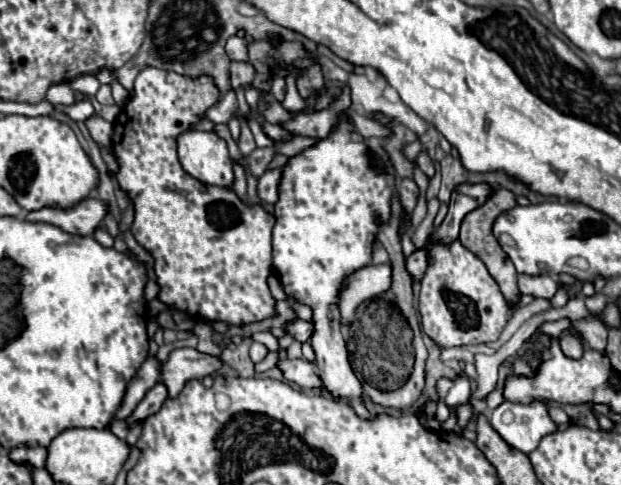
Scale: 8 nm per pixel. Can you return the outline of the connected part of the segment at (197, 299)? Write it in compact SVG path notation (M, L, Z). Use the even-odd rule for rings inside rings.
M145 68L139 72L137 80L135 80L135 90L133 90L133 98L129 98L129 102L123 106L121 114L117 116L117 122L115 122L115 132L113 132L113 154L117 156L117 162L119 162L119 172L115 176L115 180L119 182L119 186L129 194L129 198L133 200L135 204L135 222L131 226L131 232L135 236L135 240L153 256L155 260L155 276L157 276L157 284L159 284L159 300L163 304L167 304L169 308L175 308L175 310L181 310L181 312L187 312L189 316L193 318L199 318L199 320L209 320L209 322L225 322L229 326L245 326L245 324L253 324L253 322L261 322L265 318L271 318L271 316L277 316L277 310L275 310L275 298L271 296L271 290L269 290L269 284L267 284L267 278L273 274L273 260L271 260L271 248L269 248L269 232L273 230L275 226L275 216L265 212L259 204L251 206L247 202L243 202L233 190L229 188L219 188L219 186L207 186L199 180L195 180L193 176L189 176L179 160L177 160L177 136L187 130L193 122L197 122L205 110L213 104L219 102L219 92L215 90L215 84L211 82L211 78L199 78L199 82L191 82L191 78L187 76L181 76L181 74L175 74L175 72L167 72L167 70L159 70L159 68Z

